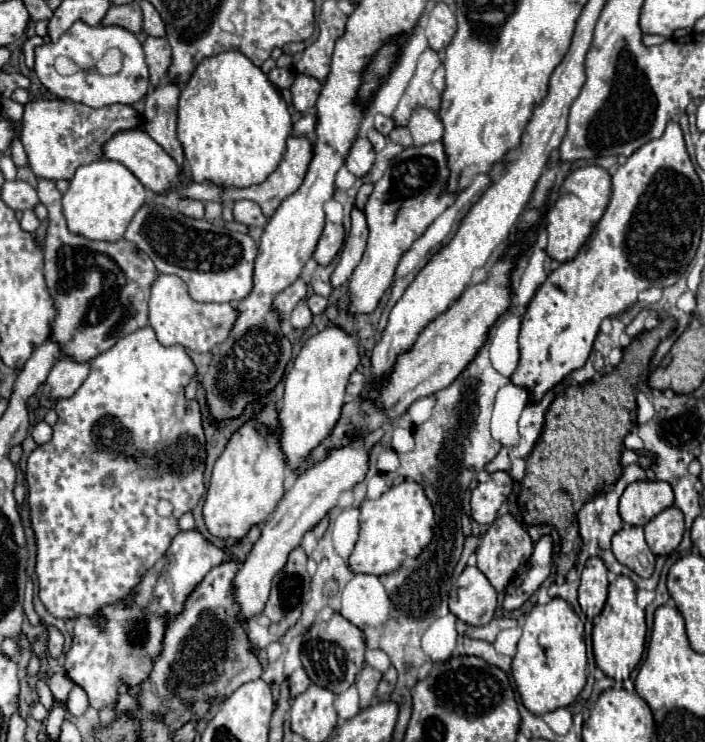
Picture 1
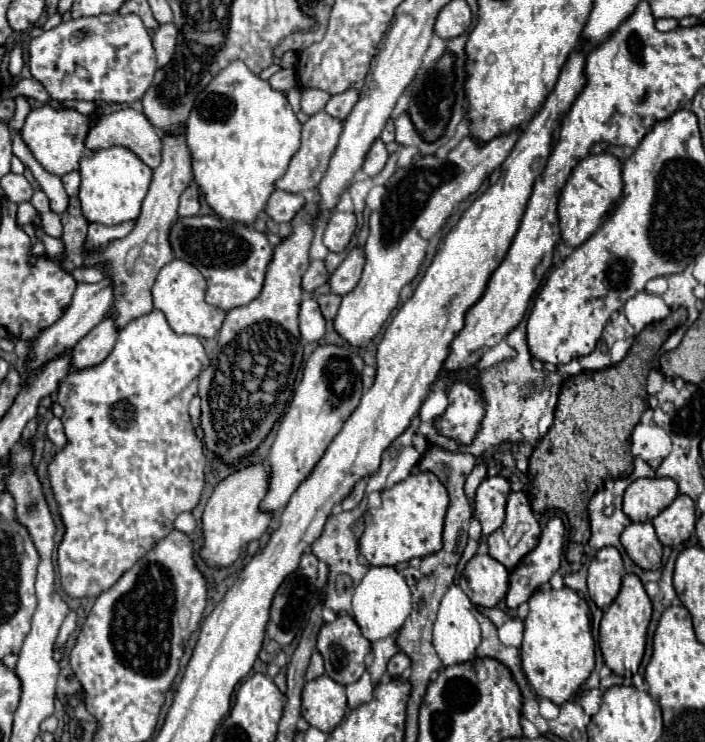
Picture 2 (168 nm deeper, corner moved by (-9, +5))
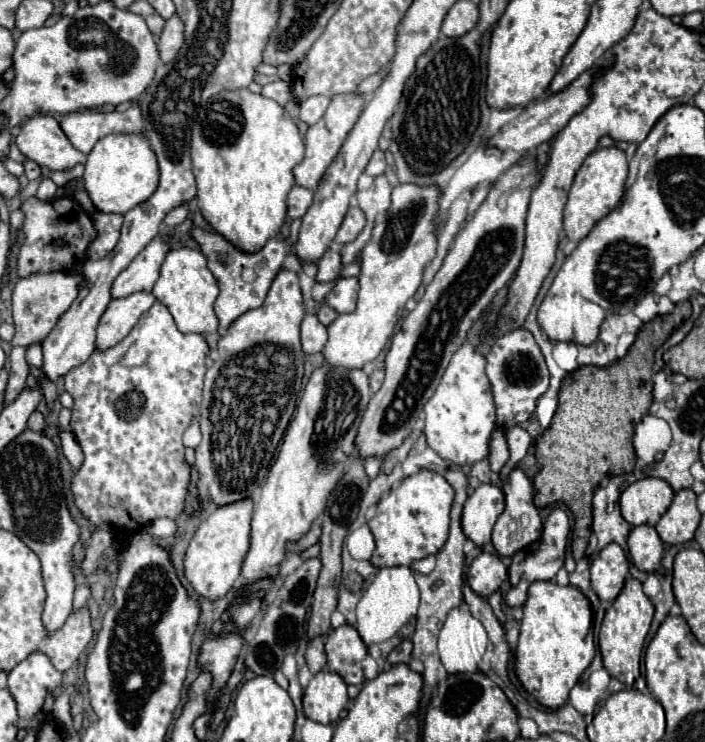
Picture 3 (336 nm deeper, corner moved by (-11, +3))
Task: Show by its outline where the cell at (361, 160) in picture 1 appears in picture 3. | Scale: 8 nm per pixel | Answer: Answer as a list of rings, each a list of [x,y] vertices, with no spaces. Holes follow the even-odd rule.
[[[377,150],[377,152],[373,152],[373,156],[371,156],[365,172],[367,172],[369,176],[381,176],[381,174],[385,174],[385,168],[387,168],[385,154],[383,154],[381,150]]]

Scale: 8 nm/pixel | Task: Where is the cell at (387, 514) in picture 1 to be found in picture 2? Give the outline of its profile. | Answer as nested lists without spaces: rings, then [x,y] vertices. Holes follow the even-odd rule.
[[[402,465],[396,468],[397,474],[394,469],[387,478],[389,485],[381,492],[383,504],[379,508],[369,508],[363,516],[365,532],[359,540],[359,552],[369,566],[397,566],[415,556],[423,558],[441,550],[443,520],[449,504],[447,490],[432,472],[418,471],[406,475],[406,465]]]

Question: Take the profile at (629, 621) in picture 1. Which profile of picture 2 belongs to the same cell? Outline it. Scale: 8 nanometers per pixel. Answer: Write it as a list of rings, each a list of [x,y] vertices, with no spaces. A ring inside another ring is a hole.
[[[627,574],[623,578],[617,598],[603,614],[601,628],[599,628],[599,646],[603,652],[605,664],[615,674],[629,678],[638,672],[643,654],[645,654],[649,620],[651,620],[651,600],[643,588],[643,582],[635,574]]]

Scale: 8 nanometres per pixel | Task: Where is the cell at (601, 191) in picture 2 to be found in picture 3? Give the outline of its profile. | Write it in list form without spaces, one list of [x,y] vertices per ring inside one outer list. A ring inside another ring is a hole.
[[[617,146],[599,148],[585,158],[585,162],[575,174],[575,180],[563,210],[563,222],[565,222],[563,228],[569,240],[575,240],[575,242],[583,240],[589,234],[589,230],[621,202],[625,192],[625,180],[627,180],[627,158],[621,148]]]

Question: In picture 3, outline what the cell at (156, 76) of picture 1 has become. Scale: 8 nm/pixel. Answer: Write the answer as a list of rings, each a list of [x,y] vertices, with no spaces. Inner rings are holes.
[[[175,14],[175,16],[171,16],[167,22],[165,22],[165,28],[163,28],[163,32],[161,32],[161,36],[159,36],[159,42],[157,42],[157,46],[159,46],[159,56],[161,56],[161,60],[163,62],[171,62],[175,56],[177,56],[177,52],[181,50],[181,46],[183,46],[183,40],[185,40],[185,36],[183,36],[183,22],[181,22],[181,18]]]

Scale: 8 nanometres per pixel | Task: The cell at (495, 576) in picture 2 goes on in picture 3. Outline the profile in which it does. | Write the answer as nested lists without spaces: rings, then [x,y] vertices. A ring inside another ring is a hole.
[[[481,552],[469,566],[469,586],[479,596],[491,596],[507,580],[507,566],[497,554]]]

